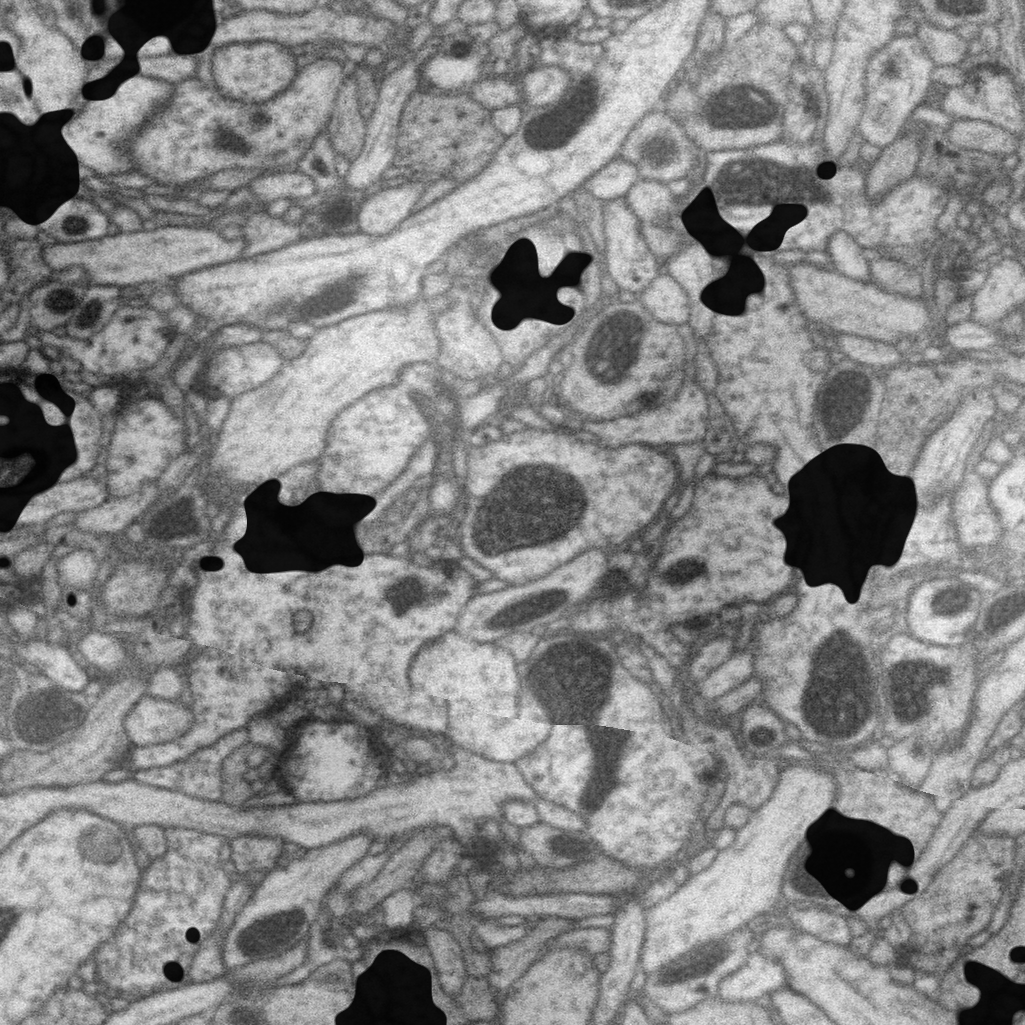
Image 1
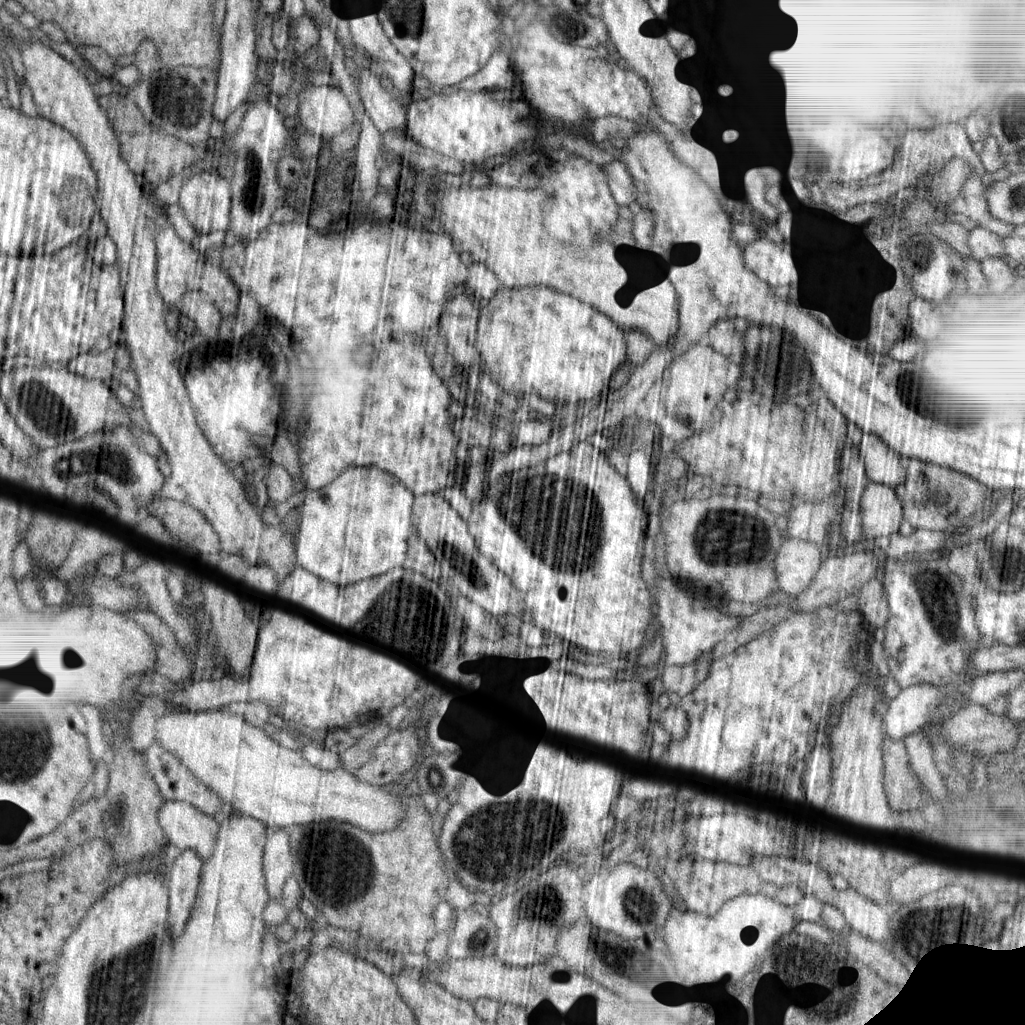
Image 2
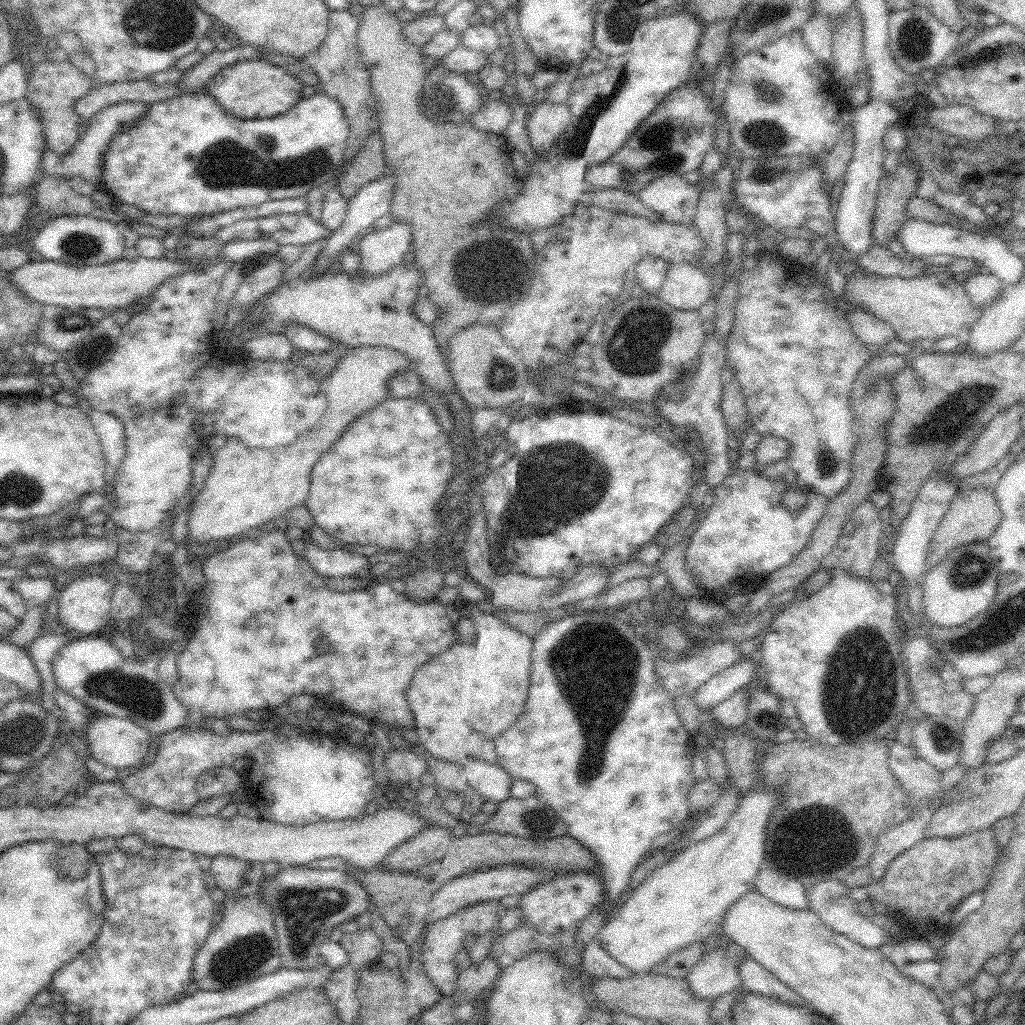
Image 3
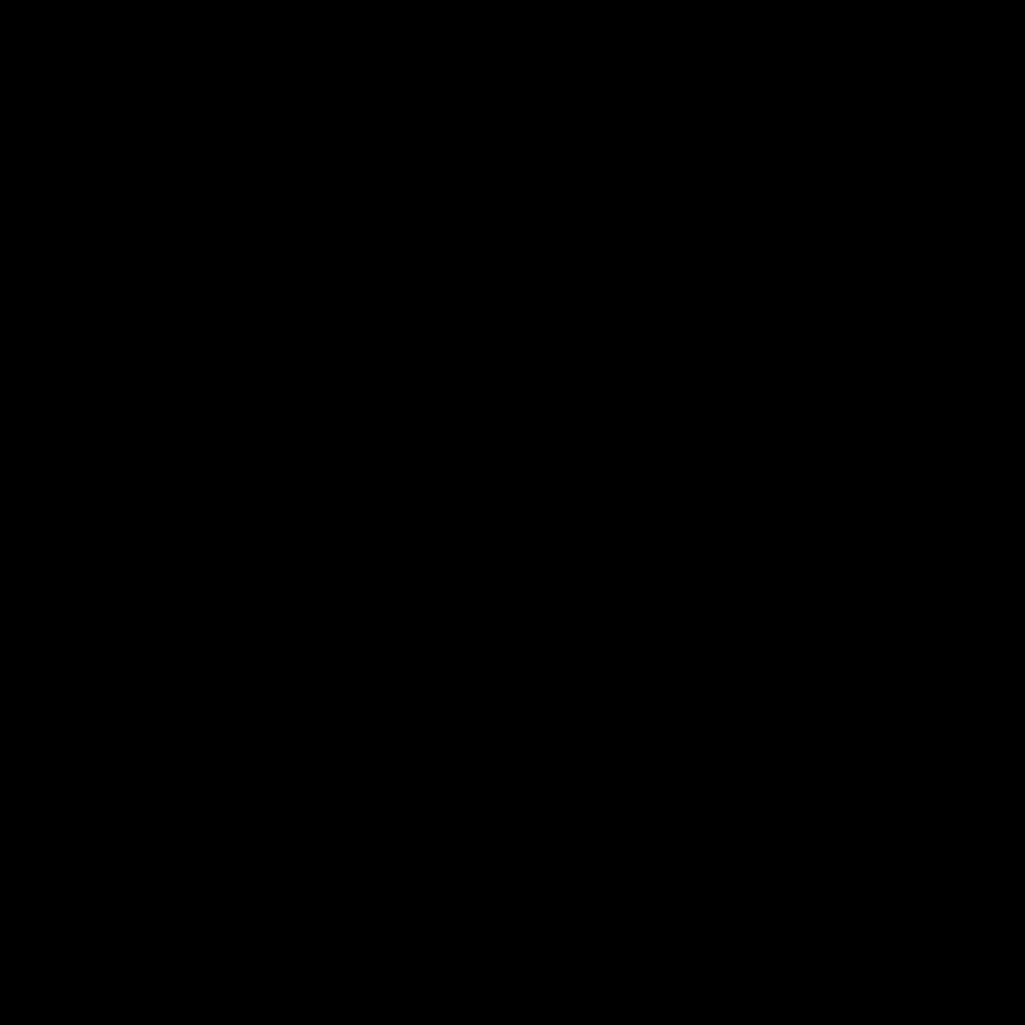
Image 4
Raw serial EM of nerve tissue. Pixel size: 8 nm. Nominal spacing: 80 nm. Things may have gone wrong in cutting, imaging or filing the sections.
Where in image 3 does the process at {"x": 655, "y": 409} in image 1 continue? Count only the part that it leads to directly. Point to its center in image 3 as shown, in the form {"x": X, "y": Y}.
{"x": 700, "y": 406}

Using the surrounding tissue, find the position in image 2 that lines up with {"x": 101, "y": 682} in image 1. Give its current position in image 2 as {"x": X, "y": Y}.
{"x": 231, "y": 141}

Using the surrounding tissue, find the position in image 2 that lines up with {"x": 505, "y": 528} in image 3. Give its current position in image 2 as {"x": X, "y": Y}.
{"x": 541, "y": 483}

